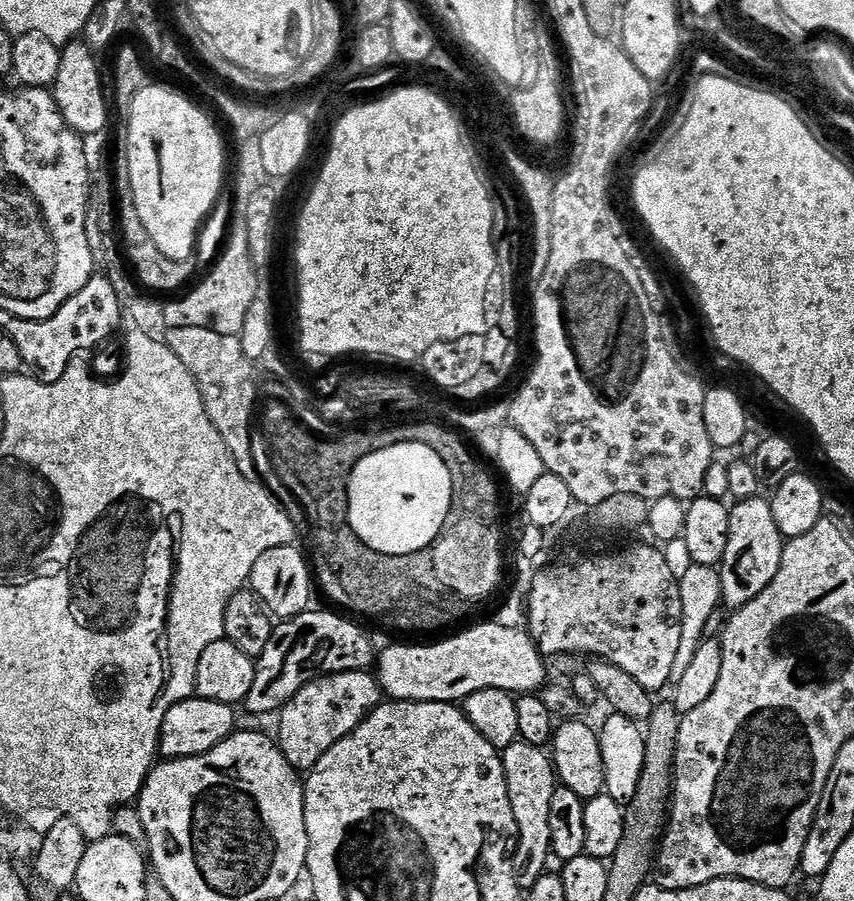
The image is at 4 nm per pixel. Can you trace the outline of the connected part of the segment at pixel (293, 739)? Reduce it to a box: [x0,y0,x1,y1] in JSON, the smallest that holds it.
[274,670,382,769]

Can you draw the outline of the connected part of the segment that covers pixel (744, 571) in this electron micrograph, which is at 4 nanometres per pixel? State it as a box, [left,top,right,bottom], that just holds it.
[720,494,786,610]

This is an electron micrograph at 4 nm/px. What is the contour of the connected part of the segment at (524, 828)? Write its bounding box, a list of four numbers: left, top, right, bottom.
[500,738,554,862]

